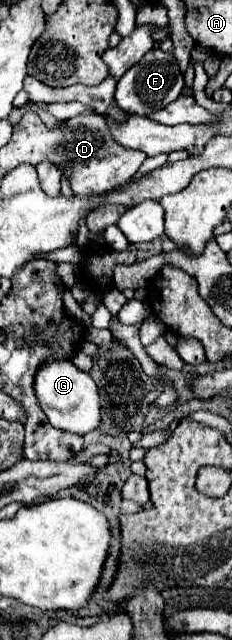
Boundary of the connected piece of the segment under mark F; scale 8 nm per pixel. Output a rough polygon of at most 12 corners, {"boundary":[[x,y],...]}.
{"boundary":[[152,48],[116,86],[128,114],[148,116],[184,88],[174,56]]}

